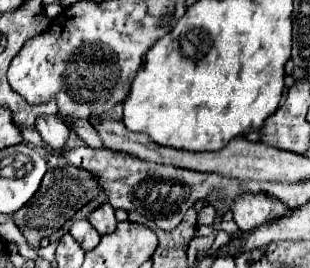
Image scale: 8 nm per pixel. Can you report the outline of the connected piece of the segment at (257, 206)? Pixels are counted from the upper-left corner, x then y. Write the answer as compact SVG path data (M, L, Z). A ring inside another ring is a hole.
M244 194L234 202L232 214L240 232L252 232L258 226L270 224L278 218L286 216L286 208L276 198L268 198L266 194Z

